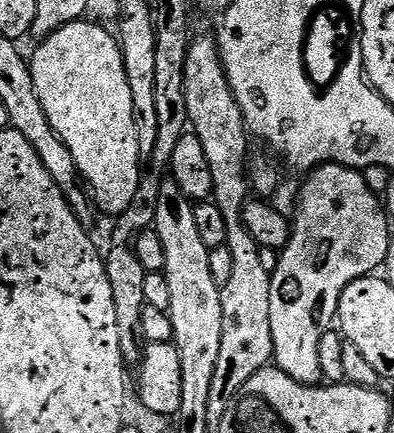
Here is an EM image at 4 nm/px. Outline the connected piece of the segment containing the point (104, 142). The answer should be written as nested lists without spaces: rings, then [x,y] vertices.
[[[81,20],[71,22],[58,32],[39,43],[40,46],[30,54],[34,92],[38,92],[38,100],[42,100],[42,108],[46,112],[46,120],[54,128],[54,132],[70,150],[74,164],[80,169],[81,179],[86,183],[95,205],[111,216],[119,216],[130,208],[134,196],[140,187],[142,169],[140,157],[142,151],[138,144],[138,132],[134,120],[134,100],[130,96],[130,84],[126,80],[124,53],[115,33],[103,30],[96,22]]]

